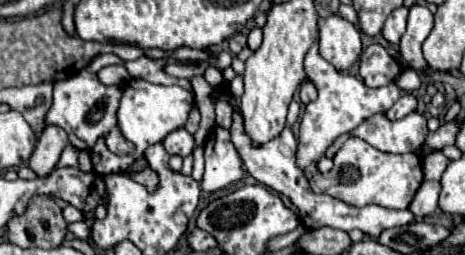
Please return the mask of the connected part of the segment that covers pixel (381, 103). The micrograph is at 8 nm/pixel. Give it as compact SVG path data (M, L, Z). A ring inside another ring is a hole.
M317 42L315 46L307 52L305 56L305 72L311 82L317 86L317 100L309 102L305 106L303 118L301 118L301 128L299 128L299 140L297 140L297 152L295 152L295 162L301 170L305 170L309 164L319 162L325 156L325 150L341 136L357 128L363 120L371 118L373 114L385 112L393 106L393 102L399 98L399 88L391 82L381 88L367 88L359 78L347 74L347 72L337 72L327 60L319 56Z

